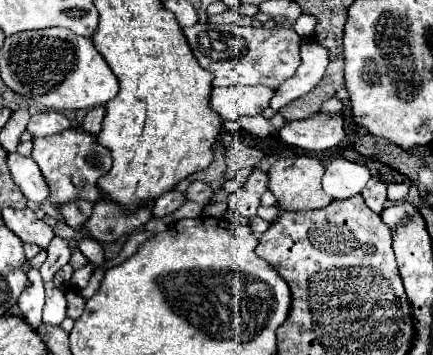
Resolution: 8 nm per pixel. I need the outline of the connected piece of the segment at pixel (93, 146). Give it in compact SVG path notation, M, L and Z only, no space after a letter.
M72 128L72 130L64 130L62 134L56 136L44 136L44 138L36 138L34 140L34 150L32 150L32 160L38 164L50 196L48 202L54 208L62 208L70 202L78 202L78 200L86 200L96 204L98 200L104 200L104 192L98 188L98 180L100 176L108 174L108 170L112 168L112 154L108 148L100 146L96 136Z

